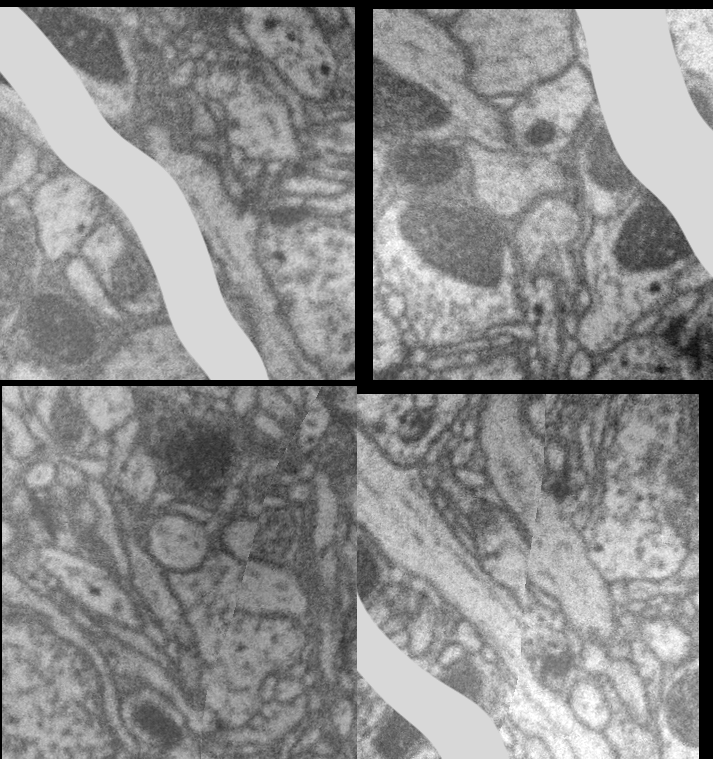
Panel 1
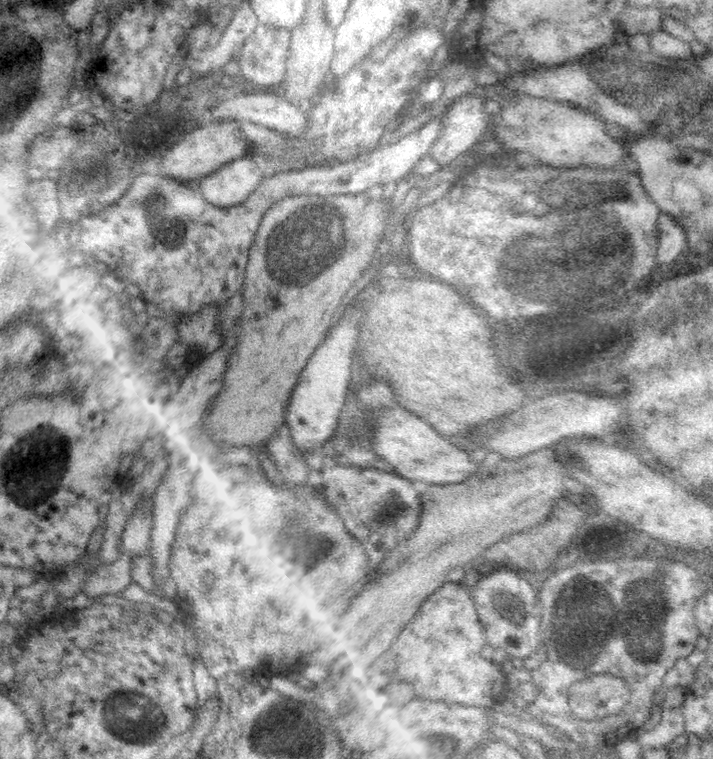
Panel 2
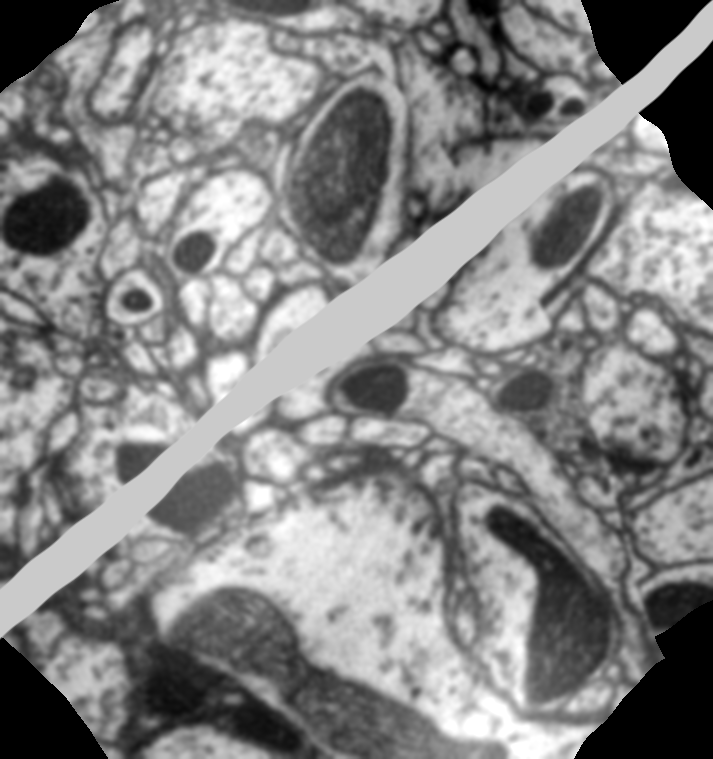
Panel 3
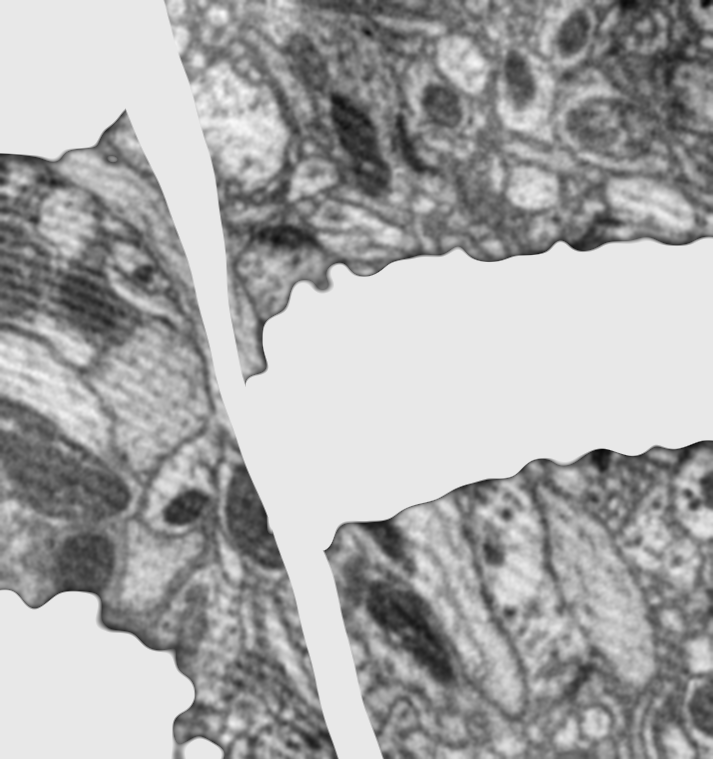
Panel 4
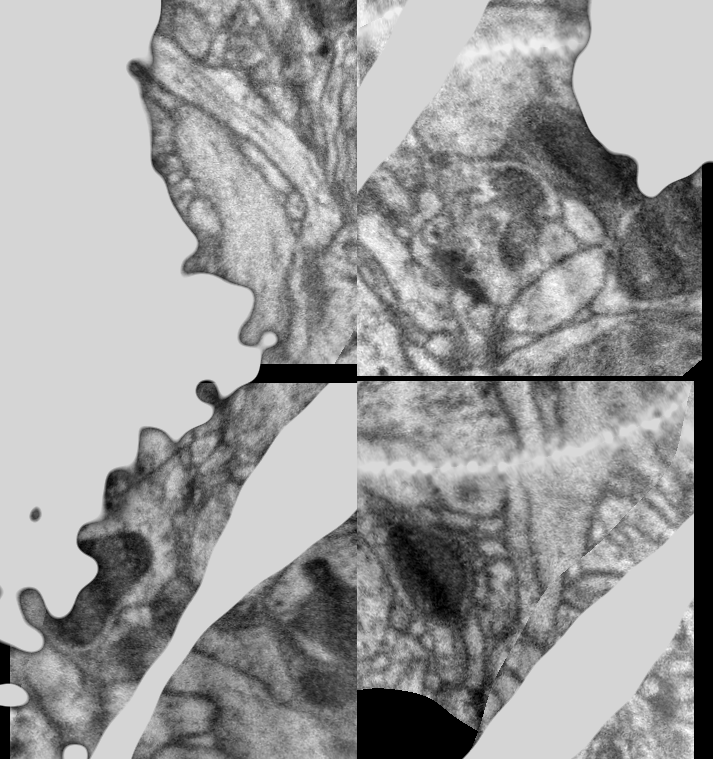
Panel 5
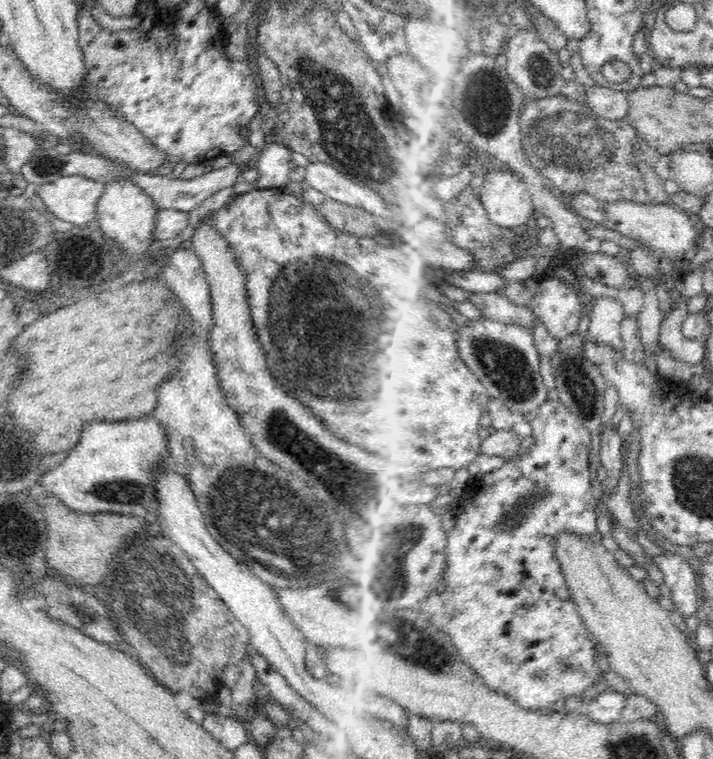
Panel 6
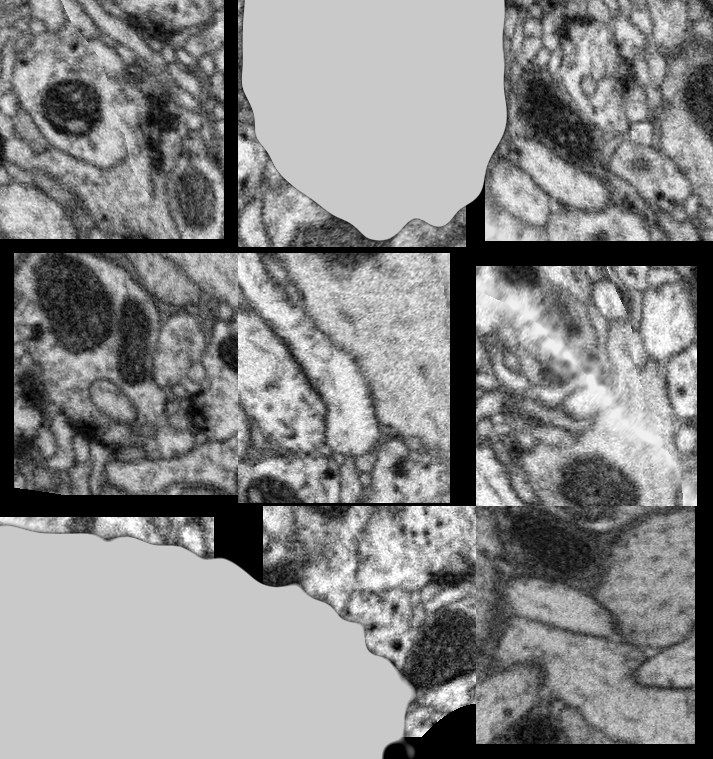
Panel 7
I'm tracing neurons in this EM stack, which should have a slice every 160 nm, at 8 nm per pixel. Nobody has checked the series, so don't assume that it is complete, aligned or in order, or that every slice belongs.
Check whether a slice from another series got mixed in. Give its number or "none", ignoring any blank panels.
3

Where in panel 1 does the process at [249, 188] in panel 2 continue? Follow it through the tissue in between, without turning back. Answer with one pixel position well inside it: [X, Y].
[176, 542]

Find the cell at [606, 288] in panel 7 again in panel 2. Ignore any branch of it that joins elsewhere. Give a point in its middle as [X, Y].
[336, 1]

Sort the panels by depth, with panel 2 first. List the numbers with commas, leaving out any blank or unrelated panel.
2, 7, 5, 1, 4, 6

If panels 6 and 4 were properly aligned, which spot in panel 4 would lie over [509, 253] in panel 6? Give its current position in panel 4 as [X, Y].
[536, 234]

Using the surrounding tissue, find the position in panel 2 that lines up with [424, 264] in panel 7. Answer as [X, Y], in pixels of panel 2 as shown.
[248, 298]

